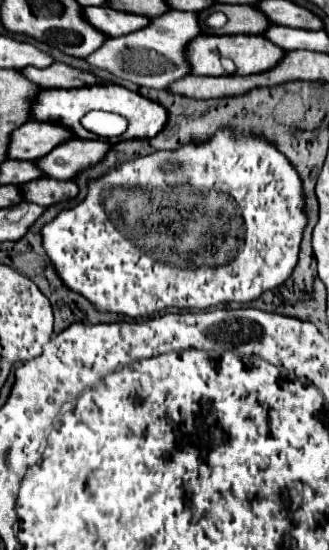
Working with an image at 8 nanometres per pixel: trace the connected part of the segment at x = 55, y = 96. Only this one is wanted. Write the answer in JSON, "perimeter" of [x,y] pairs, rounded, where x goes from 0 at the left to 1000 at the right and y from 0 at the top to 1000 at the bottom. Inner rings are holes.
{"perimeter":[[[331,155],[331,158],[252,158],[252,162],[137,162],[131,173],[119,173],[119,187],[106,187],[106,216],[143,220],[143,224],[191,224],[198,231],[216,231],[234,249],[246,253],[313,253],[289,242],[271,242],[246,227],[246,213],[271,202],[325,202],[356,205],[392,216],[392,235],[380,242],[380,253],[465,253],[483,245],[514,216],[514,205],[495,191],[429,176],[422,169],[404,169],[368,155]]]}

